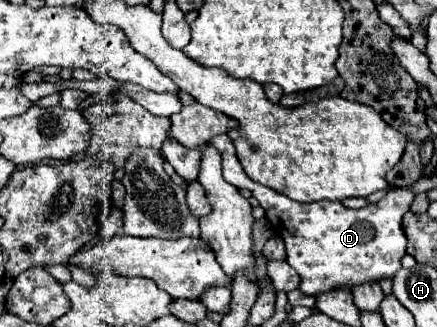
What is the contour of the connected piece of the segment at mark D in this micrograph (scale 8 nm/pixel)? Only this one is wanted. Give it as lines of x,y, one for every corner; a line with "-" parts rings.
217,135
209,143
215,145
223,157
225,181
239,189
249,189
265,209
265,217
273,233
283,237
287,247
287,263
299,273
299,291
303,295
317,297
341,287
355,289
363,283
379,283
381,279
393,279
401,269
401,257
405,255
407,245
401,219
415,197
409,189
391,189
379,203
363,209
347,209
341,201
297,203
283,193
249,179
241,169
233,143
227,135

